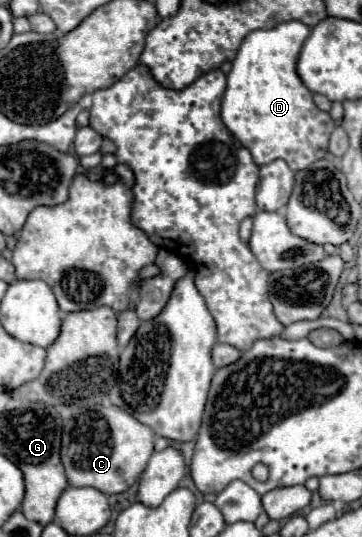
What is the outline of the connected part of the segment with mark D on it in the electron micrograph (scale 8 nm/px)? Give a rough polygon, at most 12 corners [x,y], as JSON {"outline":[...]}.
{"outline":[[309,27],[253,31],[221,119],[259,167],[327,155],[329,113],[295,71]]}

